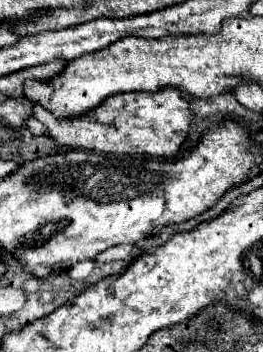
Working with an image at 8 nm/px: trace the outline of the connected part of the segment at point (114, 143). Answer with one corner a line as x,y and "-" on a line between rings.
164,87
154,95
142,91
138,91
138,95
114,95
114,99
106,99
106,103
90,111
90,115
78,115
78,119
60,121
40,103
34,103
32,115
46,125
48,135
61,146
102,153
174,157
190,129
188,103
174,87

